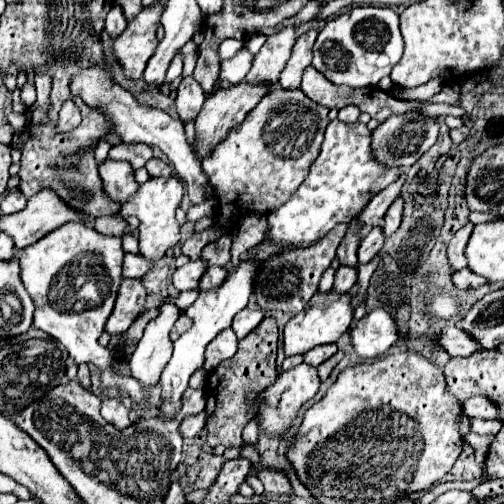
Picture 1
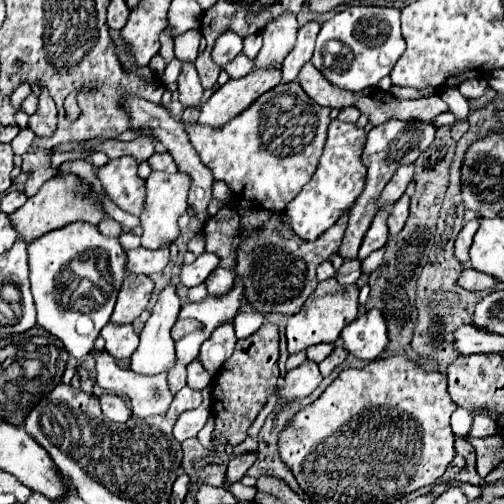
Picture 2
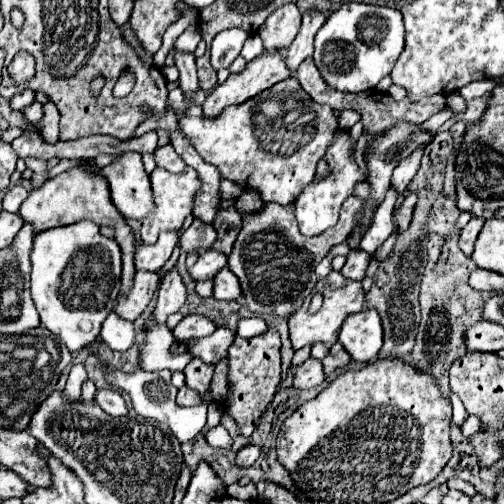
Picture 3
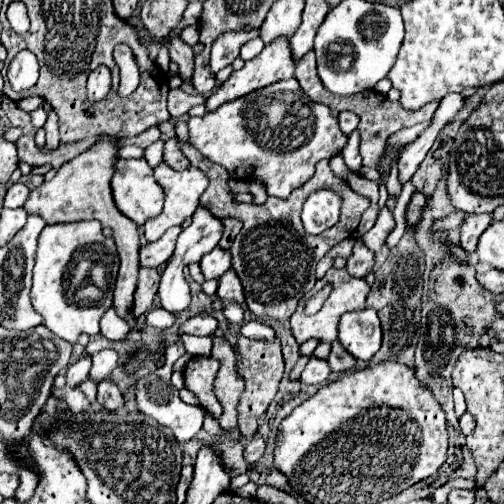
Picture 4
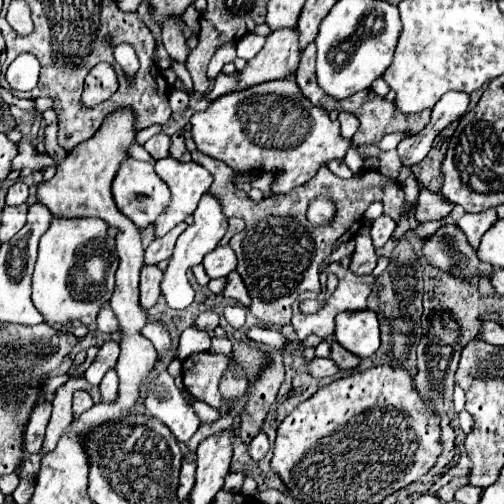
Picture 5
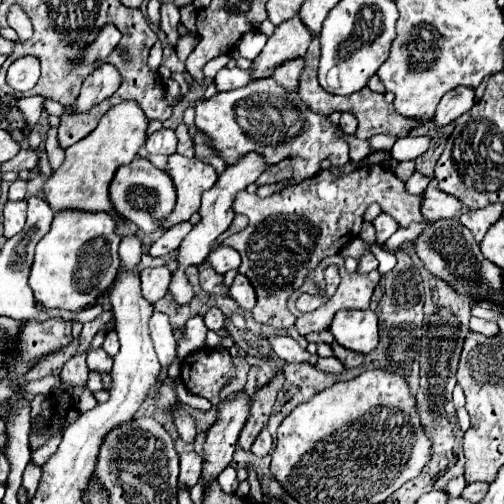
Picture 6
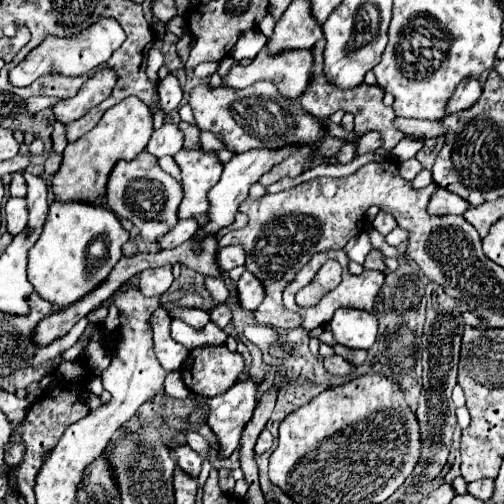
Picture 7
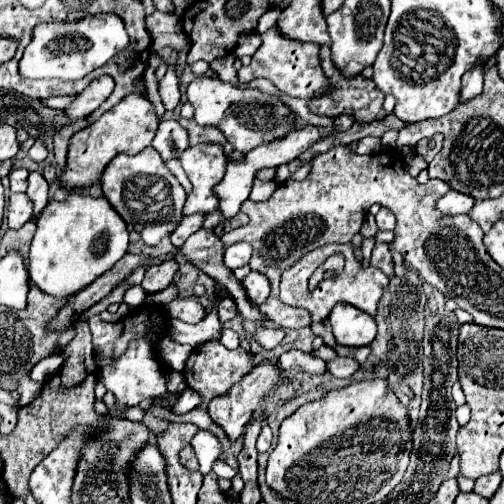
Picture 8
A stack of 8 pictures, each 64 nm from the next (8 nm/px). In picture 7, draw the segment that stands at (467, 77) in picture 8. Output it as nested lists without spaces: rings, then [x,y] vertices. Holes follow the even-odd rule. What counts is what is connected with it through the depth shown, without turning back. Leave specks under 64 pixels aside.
[[[474,78],[462,80],[462,82],[456,86],[454,94],[452,94],[452,96],[448,98],[448,102],[446,102],[446,116],[470,108],[470,106],[480,98],[480,92],[482,92],[482,90],[480,90],[478,80],[474,80]]]

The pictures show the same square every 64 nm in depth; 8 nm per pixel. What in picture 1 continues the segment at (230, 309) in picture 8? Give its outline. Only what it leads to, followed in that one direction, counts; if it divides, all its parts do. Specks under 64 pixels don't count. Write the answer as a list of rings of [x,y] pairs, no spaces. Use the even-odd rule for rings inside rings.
[[[180,312],[182,316],[178,316],[178,320],[176,320],[176,324],[174,324],[174,328],[172,328],[172,332],[170,332],[170,340],[174,342],[184,330],[188,330],[190,326],[192,326],[192,320],[188,320],[188,316],[184,314],[184,312]]]

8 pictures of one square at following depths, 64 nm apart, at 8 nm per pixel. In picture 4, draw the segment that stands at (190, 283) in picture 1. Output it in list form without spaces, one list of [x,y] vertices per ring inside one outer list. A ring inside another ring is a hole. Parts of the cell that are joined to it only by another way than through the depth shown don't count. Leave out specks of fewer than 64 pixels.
[[[214,248],[212,252],[204,254],[198,264],[200,264],[200,272],[206,280],[218,278],[226,270],[230,270],[230,252],[222,250],[222,248]]]

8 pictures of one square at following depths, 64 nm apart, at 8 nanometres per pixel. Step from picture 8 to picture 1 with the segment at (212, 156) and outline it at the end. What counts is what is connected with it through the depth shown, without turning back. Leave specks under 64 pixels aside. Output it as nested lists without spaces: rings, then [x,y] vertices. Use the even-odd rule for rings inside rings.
[[[150,178],[136,190],[136,196],[132,196],[132,200],[124,202],[124,206],[118,210],[120,218],[136,216],[140,220],[138,248],[140,248],[140,254],[144,254],[144,258],[156,262],[166,254],[168,248],[176,246],[176,242],[180,240],[180,224],[176,222],[174,214],[176,214],[176,208],[180,206],[182,196],[184,196],[184,186],[176,178],[168,178],[168,180]]]

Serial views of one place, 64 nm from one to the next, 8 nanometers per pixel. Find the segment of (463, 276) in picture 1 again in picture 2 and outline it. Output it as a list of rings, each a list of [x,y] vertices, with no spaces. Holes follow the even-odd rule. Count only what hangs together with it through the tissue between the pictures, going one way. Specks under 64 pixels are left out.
[[[472,268],[462,270],[460,278],[458,278],[458,286],[462,286],[464,290],[484,290],[484,288],[492,288],[496,286],[498,280],[494,280],[492,276],[486,276],[482,272],[476,272]]]

